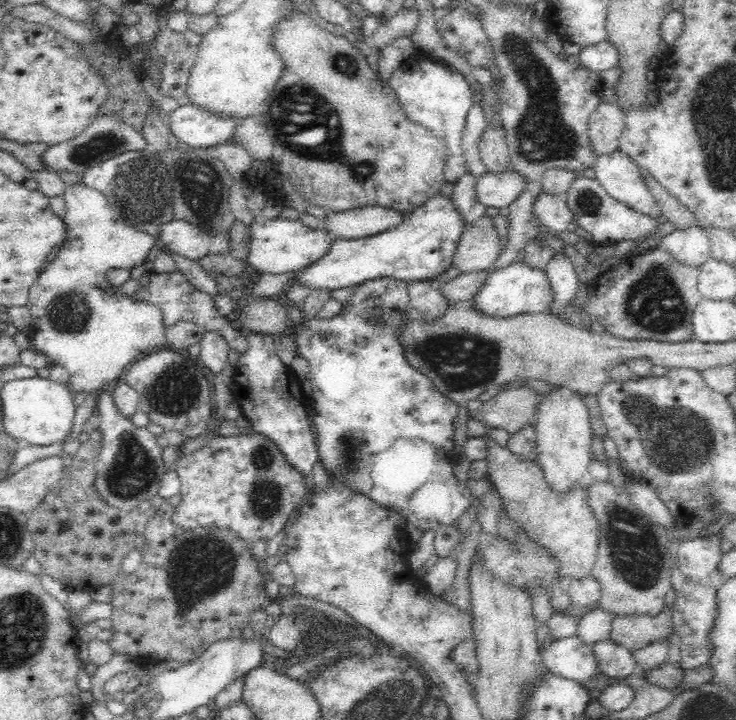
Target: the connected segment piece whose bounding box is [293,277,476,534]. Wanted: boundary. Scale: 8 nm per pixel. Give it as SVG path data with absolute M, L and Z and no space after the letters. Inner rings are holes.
M388 277L360 282L351 287L350 299L342 304L341 310L336 316L331 318L316 316L313 319L303 321L301 324L293 325L293 329L299 356L306 358L310 366L306 379L310 381L312 388L308 400L312 407L311 420L314 422L314 428L316 428L319 462L330 476L330 484L364 495L368 499L376 501L382 507L396 509L402 515L405 525L410 523L423 534L429 530L440 532L440 530L444 531L449 526L454 526L454 522L473 504L476 497L470 492L467 485L458 480L453 473L453 467L460 459L454 452L453 440L455 433L454 419L459 410L458 404L438 391L434 383L425 374L414 368L405 357L401 330L405 327L405 322L409 321L410 314L413 313L410 308L409 284L409 281Z

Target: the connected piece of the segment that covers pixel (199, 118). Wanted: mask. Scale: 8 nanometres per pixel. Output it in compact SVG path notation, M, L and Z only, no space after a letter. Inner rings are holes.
M182 103L167 118L169 132L181 146L210 148L224 144L233 137L239 121L232 117L218 117L190 103Z

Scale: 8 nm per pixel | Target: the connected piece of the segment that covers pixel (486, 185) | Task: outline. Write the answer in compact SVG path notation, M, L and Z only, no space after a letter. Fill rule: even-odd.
M516 171L500 174L484 173L474 182L474 199L483 207L507 208L522 192L526 179Z

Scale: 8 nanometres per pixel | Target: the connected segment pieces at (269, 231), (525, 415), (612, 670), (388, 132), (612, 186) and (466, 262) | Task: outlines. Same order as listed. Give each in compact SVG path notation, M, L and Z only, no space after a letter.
M254 188L248 192L248 209L253 216L252 222L248 224L249 241L246 242L249 254L245 261L256 270L256 272L266 274L284 274L298 271L310 262L316 262L326 254L330 248L330 242L336 237L326 229L311 229L302 221L274 218L269 220L262 216L258 210L258 194L262 194L262 188Z
M506 387L500 392L493 392L490 402L482 404L478 420L487 429L504 429L514 436L528 424L532 424L538 397L528 387Z
M601 640L591 645L597 671L605 677L626 678L638 670L636 659L631 651L610 640Z
M294 8L286 17L280 18L276 22L272 38L270 38L270 45L282 57L285 70L278 83L271 90L268 98L259 106L261 109L259 117L268 126L267 133L270 134L269 137L273 142L273 161L278 162L282 176L290 180L296 192L299 192L305 201L310 202L312 205L323 207L329 213L348 212L366 206L382 206L383 208L409 213L422 206L430 197L438 193L440 186L445 183L443 172L447 157L446 143L442 138L434 137L430 129L414 124L408 120L408 117L404 117L404 109L400 107L394 89L385 84L387 80L382 80L378 74L372 71L365 54L357 48L356 43L346 36L334 35L332 32L320 27L316 24L314 14L304 14Z
M618 150L600 155L594 169L595 179L619 204L650 217L661 215L660 206L640 175L640 167L627 154Z
M483 215L482 218L476 219L476 222L466 226L462 231L450 266L458 269L459 274L485 271L498 258L498 254L500 254L500 236L492 224L492 218Z

